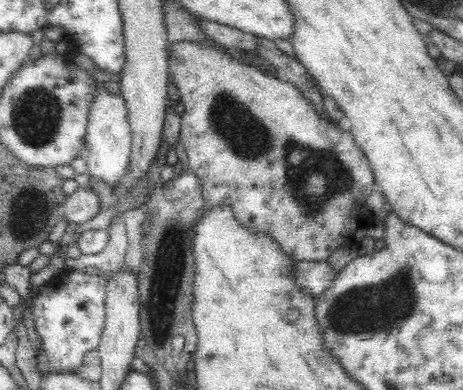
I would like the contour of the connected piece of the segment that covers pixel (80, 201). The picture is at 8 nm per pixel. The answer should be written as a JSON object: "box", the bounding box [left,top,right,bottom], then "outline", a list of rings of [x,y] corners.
{"box":[64,187,100,224],"outline":[[[79,187],[76,192],[66,198],[64,205],[64,218],[69,224],[80,224],[100,211],[100,198],[91,188]]]}

